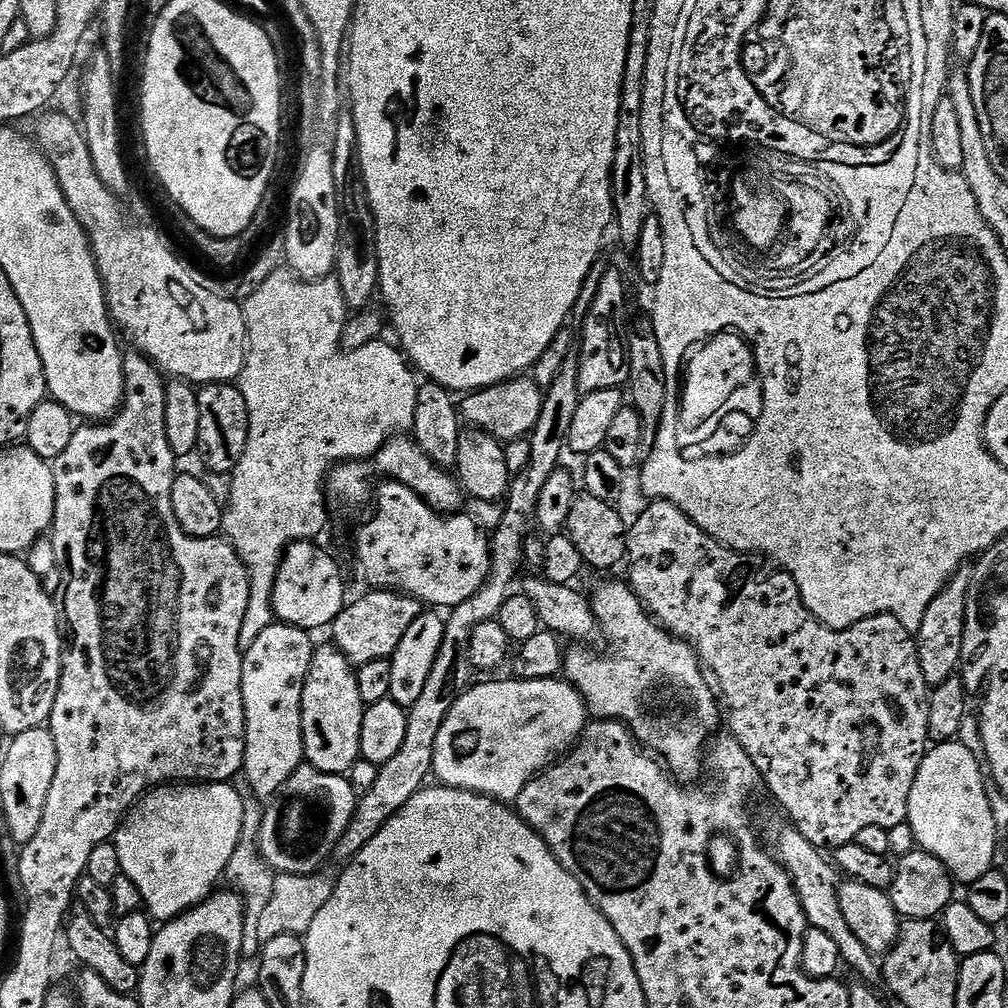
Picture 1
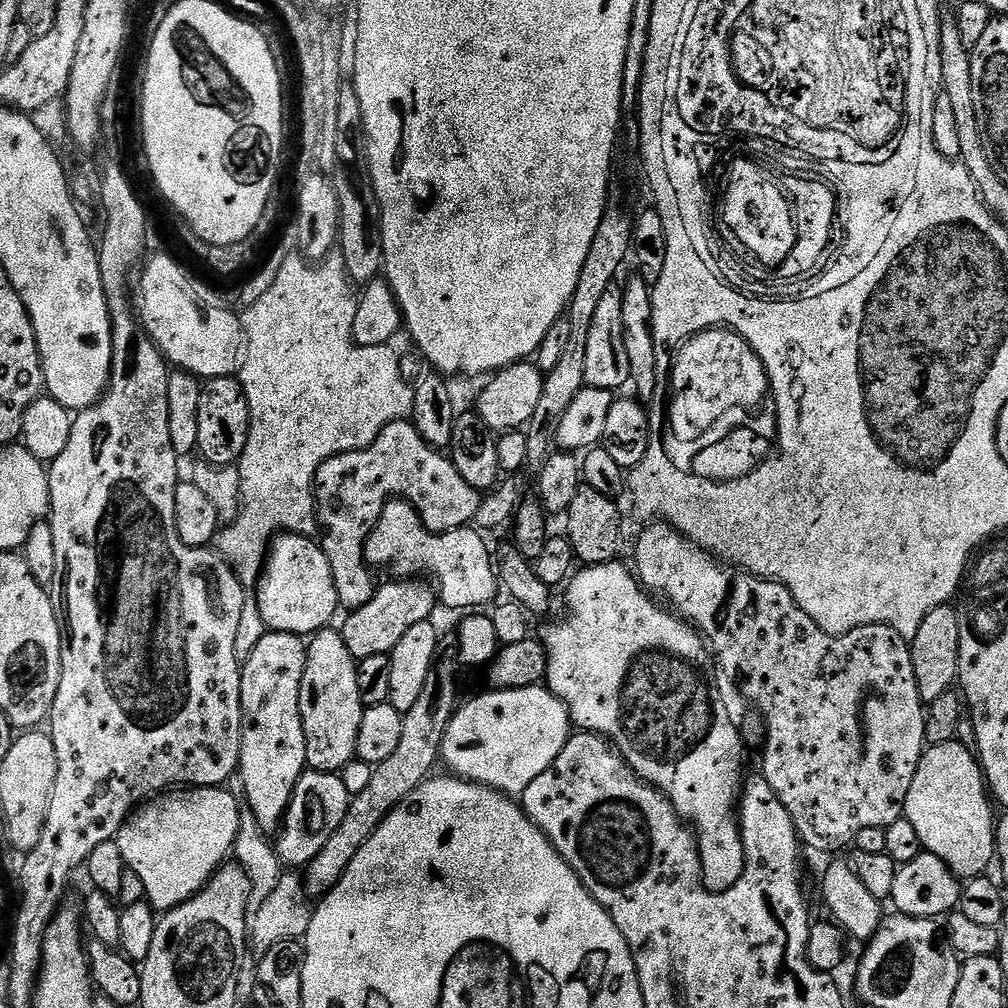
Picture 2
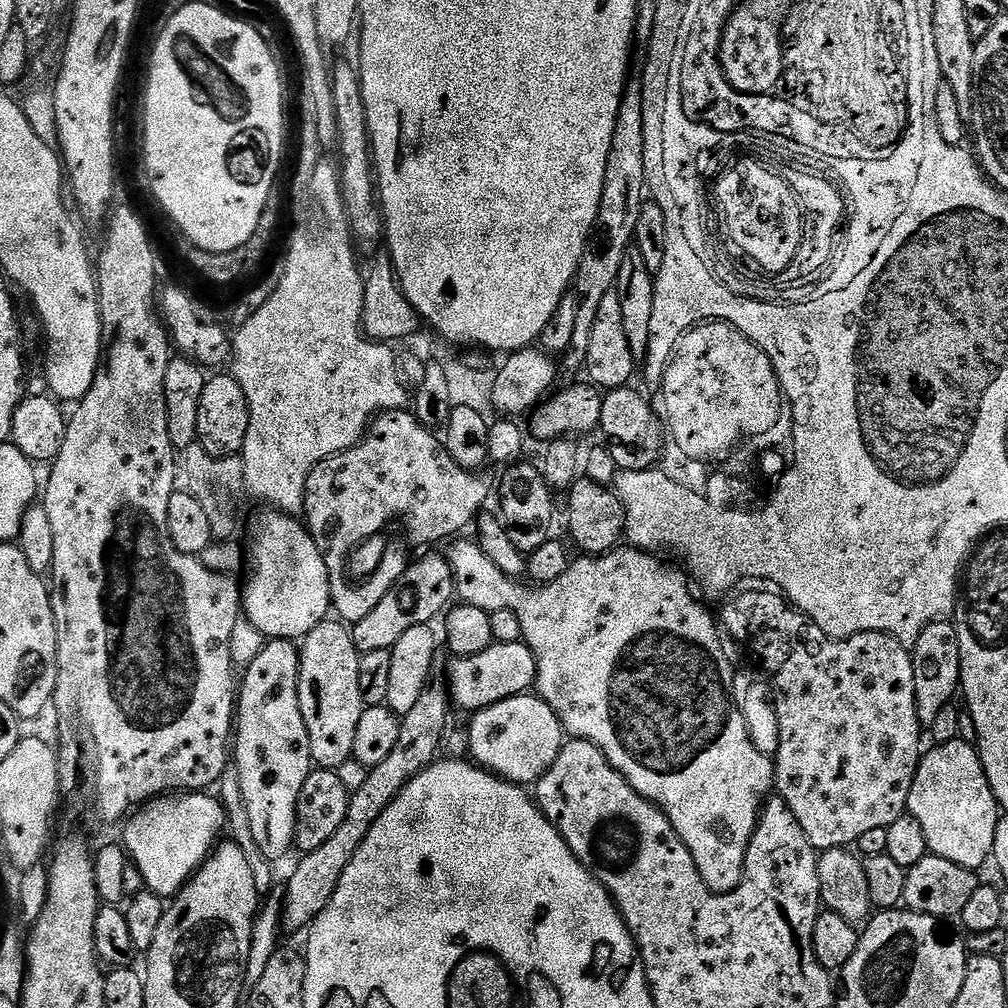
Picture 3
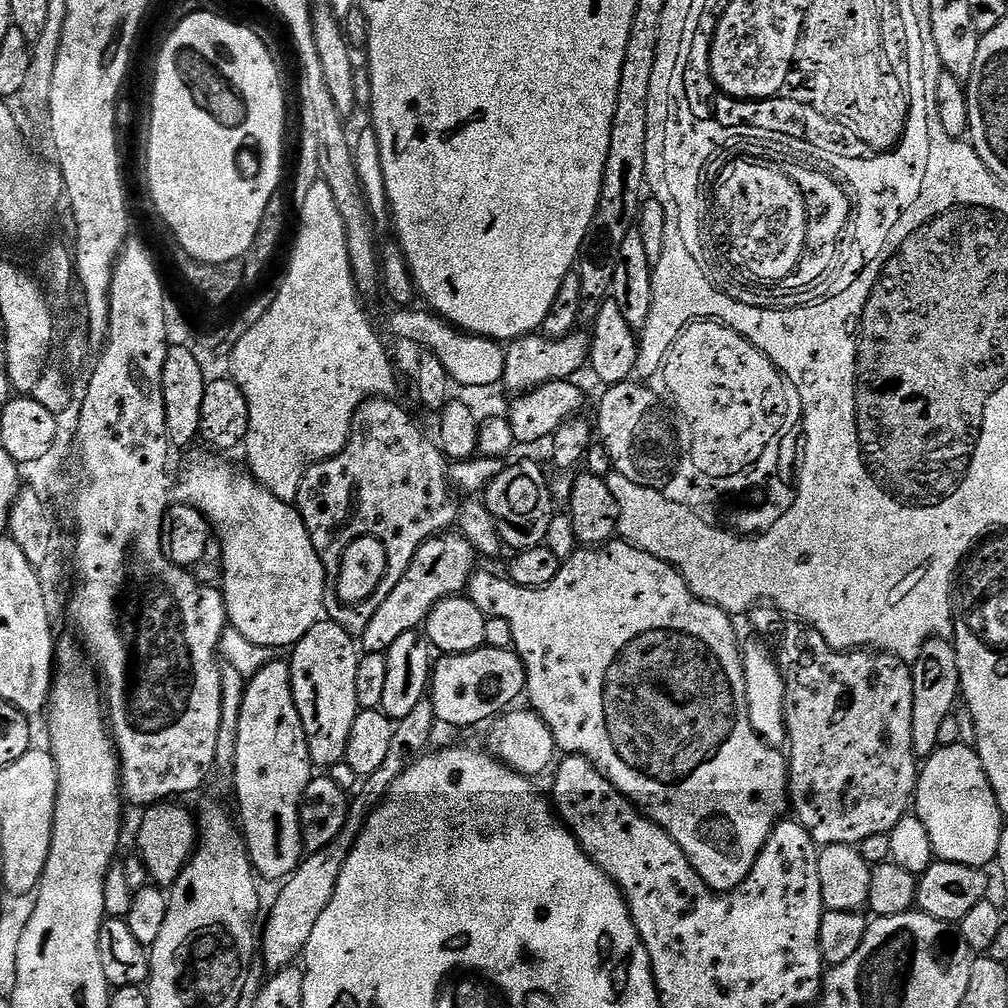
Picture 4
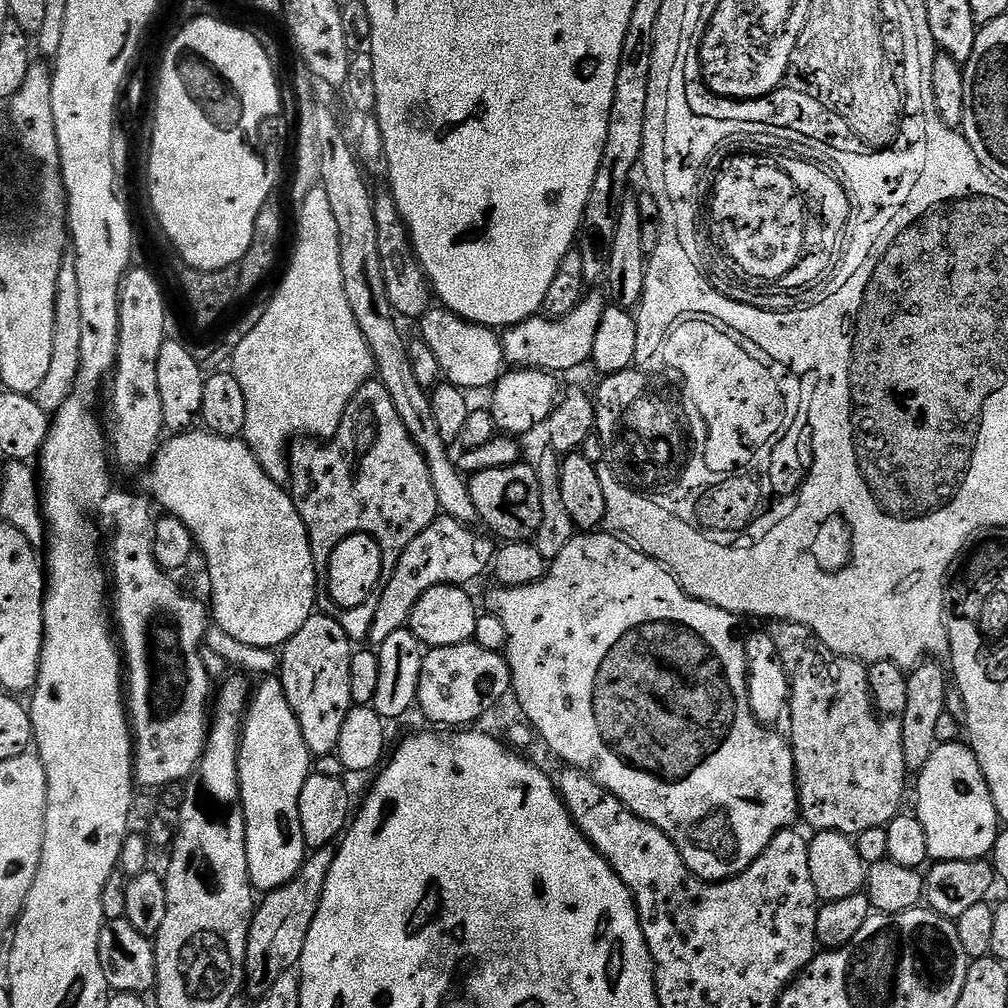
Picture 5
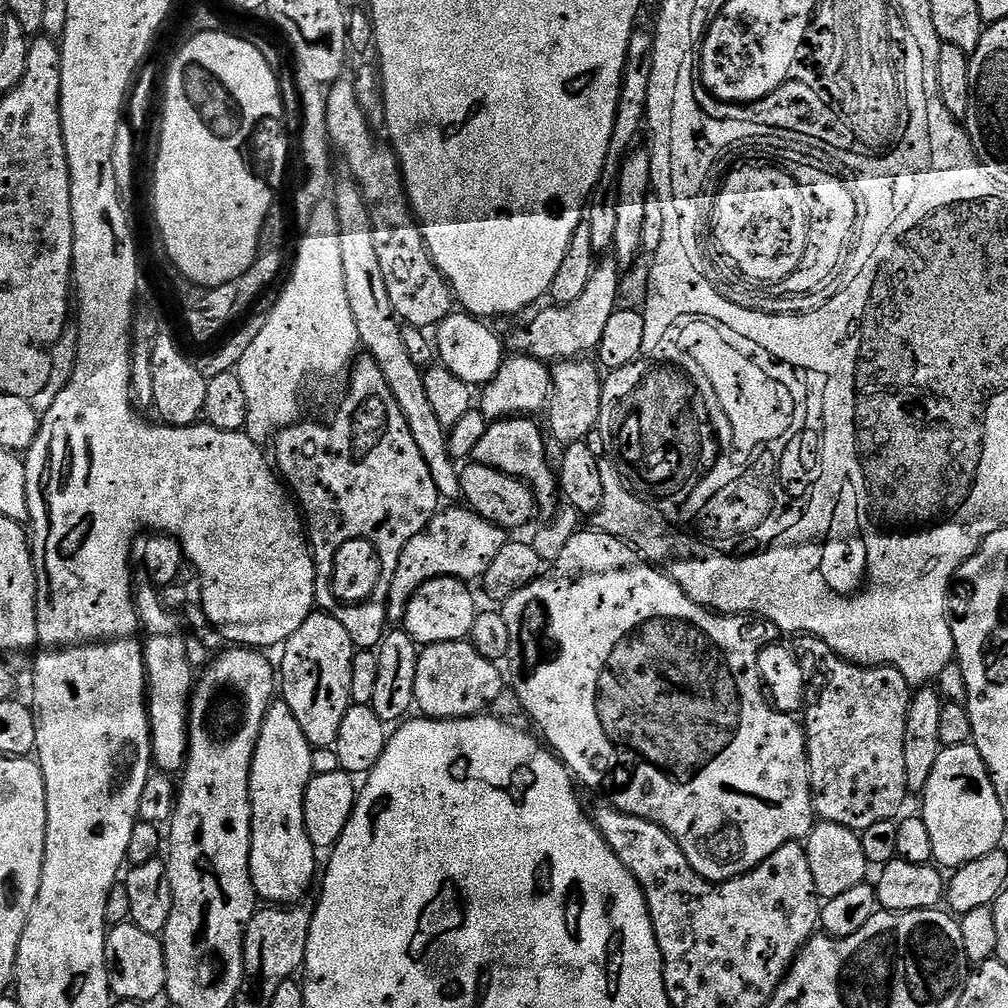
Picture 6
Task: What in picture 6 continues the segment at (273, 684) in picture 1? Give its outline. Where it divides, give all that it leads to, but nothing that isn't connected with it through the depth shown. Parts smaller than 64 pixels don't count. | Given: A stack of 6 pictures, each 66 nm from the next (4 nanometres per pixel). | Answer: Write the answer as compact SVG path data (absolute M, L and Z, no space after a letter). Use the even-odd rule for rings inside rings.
M283 702L269 708L254 750L250 770L250 806L252 807L252 845L250 874L257 897L272 906L300 902L312 879L317 879L318 850L306 834L304 795L314 775L313 747L302 734L294 714Z

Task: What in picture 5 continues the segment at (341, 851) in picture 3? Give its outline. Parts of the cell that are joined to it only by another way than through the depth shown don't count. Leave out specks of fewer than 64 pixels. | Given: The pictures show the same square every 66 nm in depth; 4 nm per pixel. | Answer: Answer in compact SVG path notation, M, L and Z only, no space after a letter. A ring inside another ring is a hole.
M335 847L315 849L305 859L295 879L286 886L267 893L261 899L264 901L261 904L259 901L258 907L253 911L244 963L246 992L252 998L267 994L274 982L278 982L285 973L291 973L299 965L302 946L306 946L306 934L310 934L314 914L318 914L322 890L326 886L326 874L330 874L330 866L335 857Z

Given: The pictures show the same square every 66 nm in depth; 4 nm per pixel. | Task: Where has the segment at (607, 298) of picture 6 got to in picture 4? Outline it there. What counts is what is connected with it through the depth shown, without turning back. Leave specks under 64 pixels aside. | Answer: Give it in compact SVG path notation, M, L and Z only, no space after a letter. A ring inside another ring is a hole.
M577 330L569 336L552 340L543 334L520 336L511 341L505 351L505 372L503 384L512 394L533 392L546 382L555 380L572 380L580 367L590 360L590 336L587 331Z

